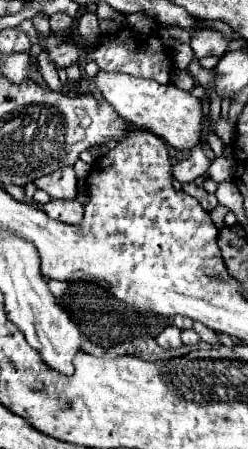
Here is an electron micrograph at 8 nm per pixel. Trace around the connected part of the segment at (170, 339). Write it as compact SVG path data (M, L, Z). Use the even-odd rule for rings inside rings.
M165 326L165 330L157 336L157 344L165 350L181 346L181 330L177 326Z

